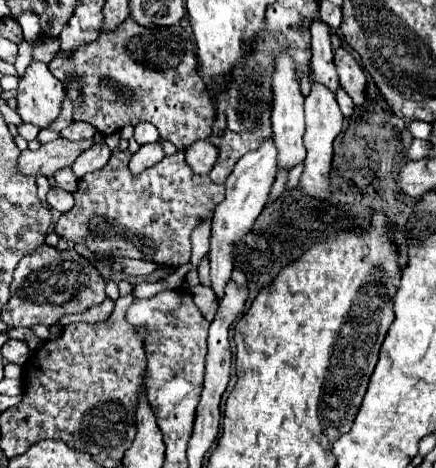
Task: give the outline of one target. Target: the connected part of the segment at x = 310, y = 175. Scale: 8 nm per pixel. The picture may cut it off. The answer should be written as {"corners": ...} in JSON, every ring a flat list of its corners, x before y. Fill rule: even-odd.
{"corners":[[319,82,311,84,311,92,305,98,305,124,307,124,307,132,305,132,303,140,305,140,305,148,307,148,307,158,305,158,305,172,301,174,299,188,305,194,317,196,317,198,329,198,327,172,329,172,331,158,333,158,333,140,343,128,343,112,337,104,335,94]]}

